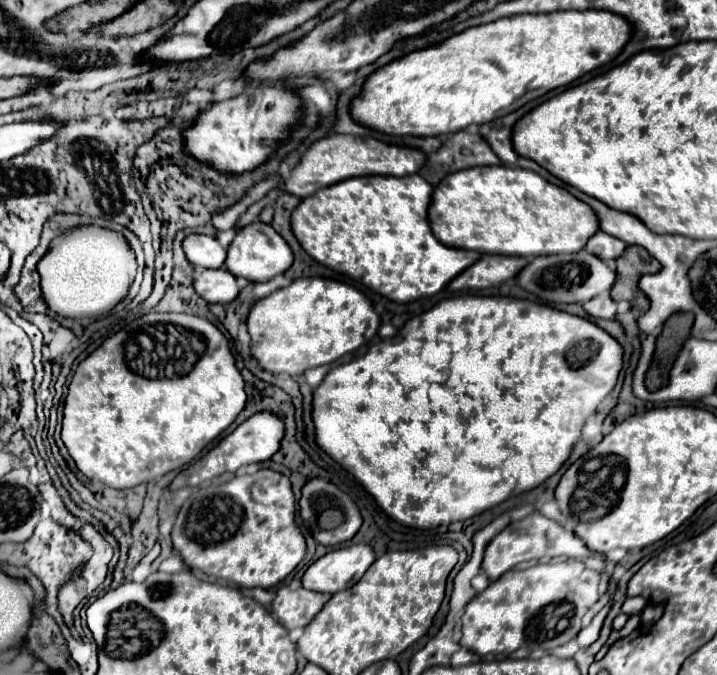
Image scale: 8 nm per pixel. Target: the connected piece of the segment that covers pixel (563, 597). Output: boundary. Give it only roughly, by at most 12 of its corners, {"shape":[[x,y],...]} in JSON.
{"shape":[[583,562],[509,570],[463,614],[485,656],[573,640],[599,600]]}

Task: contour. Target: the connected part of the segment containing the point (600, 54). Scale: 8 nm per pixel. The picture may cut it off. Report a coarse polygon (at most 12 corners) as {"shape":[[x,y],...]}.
{"shape":[[607,10],[511,16],[371,74],[351,114],[393,136],[507,116],[609,64]]}

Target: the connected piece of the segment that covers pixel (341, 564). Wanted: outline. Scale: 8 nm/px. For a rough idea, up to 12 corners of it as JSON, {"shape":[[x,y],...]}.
{"shape":[[369,544],[327,552],[303,574],[307,590],[335,594],[375,562]]}

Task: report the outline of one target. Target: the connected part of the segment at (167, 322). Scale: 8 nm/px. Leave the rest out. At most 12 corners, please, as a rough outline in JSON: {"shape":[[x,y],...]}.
{"shape":[[145,314],[75,370],[61,440],[125,490],[243,410],[207,318]]}

